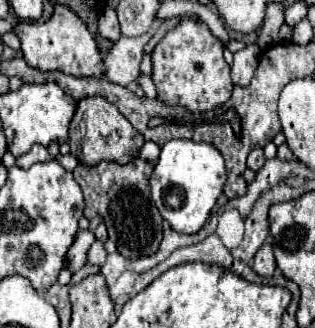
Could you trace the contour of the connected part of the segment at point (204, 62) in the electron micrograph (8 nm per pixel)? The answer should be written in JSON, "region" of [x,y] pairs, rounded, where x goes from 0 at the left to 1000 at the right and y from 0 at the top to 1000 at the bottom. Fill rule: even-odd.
{"region":[[[581,55],[581,67],[530,98],[530,110],[486,152],[486,250],[505,299],[530,317],[587,323],[606,341],[676,335],[727,305],[740,250],[727,201],[708,183],[708,134],[625,55]]]}

